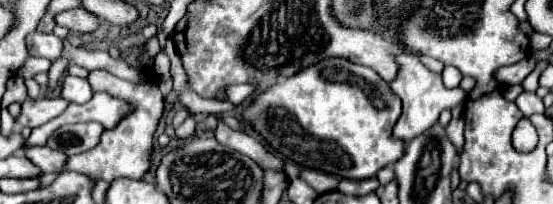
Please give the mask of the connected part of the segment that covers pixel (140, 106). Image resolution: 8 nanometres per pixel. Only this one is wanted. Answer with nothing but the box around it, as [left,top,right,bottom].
[66,71,164,183]

